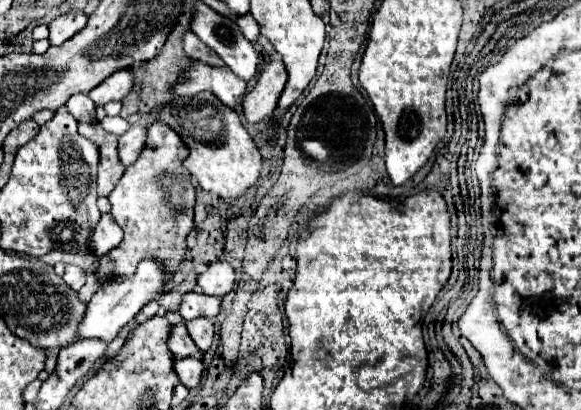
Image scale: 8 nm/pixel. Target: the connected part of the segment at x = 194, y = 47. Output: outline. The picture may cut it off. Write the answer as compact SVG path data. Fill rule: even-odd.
M187 32L185 34L183 44L185 44L185 54L187 56L191 56L195 60L201 60L201 62L205 62L209 66L215 66L215 68L223 68L225 66L223 60L207 44L203 44L193 32Z

